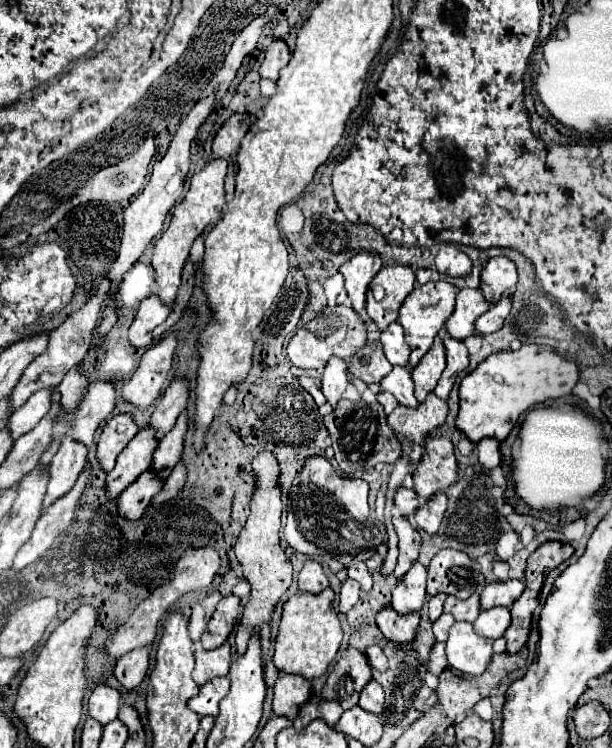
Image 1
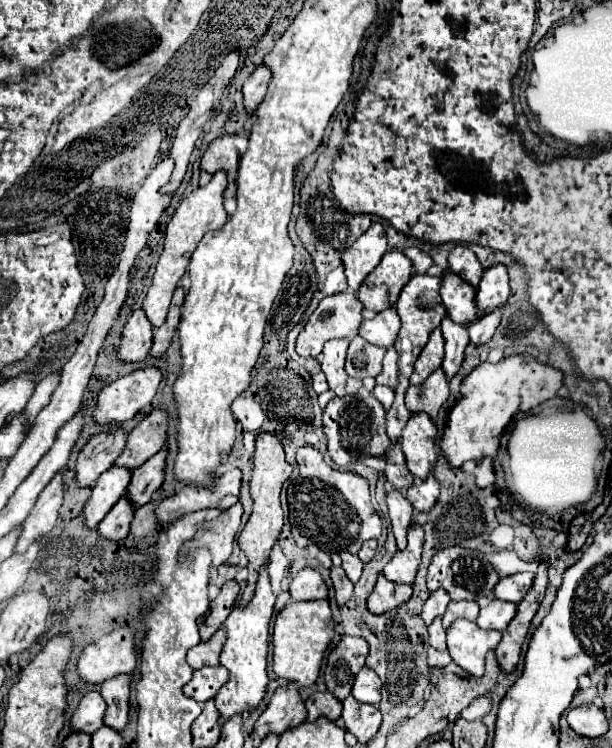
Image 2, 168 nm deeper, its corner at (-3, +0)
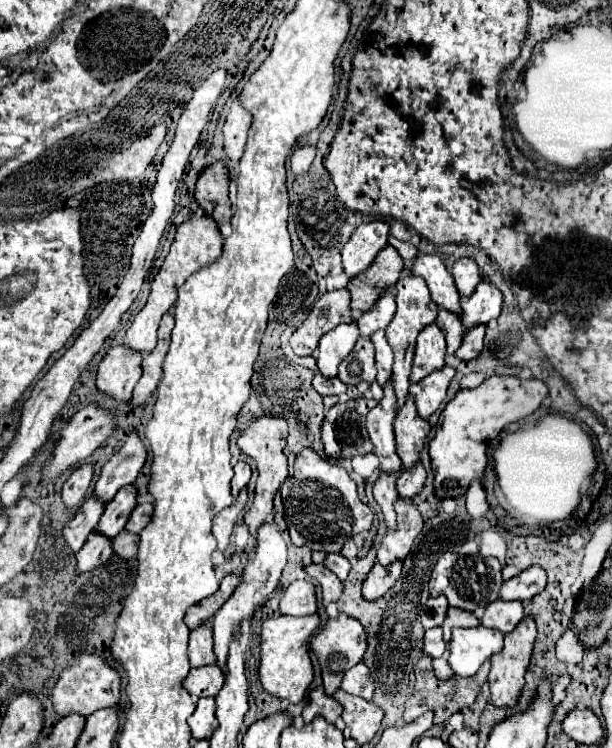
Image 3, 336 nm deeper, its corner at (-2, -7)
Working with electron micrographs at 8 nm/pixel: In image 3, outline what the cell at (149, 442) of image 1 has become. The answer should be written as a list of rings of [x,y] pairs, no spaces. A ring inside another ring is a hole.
[[[92,495],[90,499],[86,499],[80,505],[76,517],[64,527],[64,539],[68,541],[72,551],[82,549],[82,545],[88,539],[88,535],[96,529],[98,519],[102,517],[104,509],[106,509],[106,503],[102,499],[98,499],[96,495]]]

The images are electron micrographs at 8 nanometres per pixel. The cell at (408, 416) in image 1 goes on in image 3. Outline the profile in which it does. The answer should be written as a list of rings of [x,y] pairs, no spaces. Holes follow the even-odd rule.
[[[444,365],[442,369],[430,373],[422,381],[410,385],[410,395],[414,397],[418,415],[422,419],[428,419],[440,407],[440,403],[446,397],[446,389],[452,377],[454,377],[454,369],[450,365]]]

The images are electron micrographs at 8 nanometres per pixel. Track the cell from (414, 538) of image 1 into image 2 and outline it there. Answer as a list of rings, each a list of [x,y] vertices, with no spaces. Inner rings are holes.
[[[385,484],[385,492],[387,492],[391,528],[393,528],[393,534],[397,538],[397,548],[405,548],[407,546],[405,534],[407,534],[407,528],[409,528],[411,516],[413,516],[411,502],[405,498],[403,490],[391,488],[391,484]]]

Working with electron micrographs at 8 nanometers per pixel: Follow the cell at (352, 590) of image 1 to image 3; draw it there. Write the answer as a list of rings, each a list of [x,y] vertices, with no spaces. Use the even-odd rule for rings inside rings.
[[[310,565],[304,569],[308,575],[312,575],[320,585],[322,585],[322,595],[324,595],[324,605],[328,603],[336,603],[342,595],[342,589],[344,585],[340,583],[340,579],[330,571],[326,569],[324,565]]]

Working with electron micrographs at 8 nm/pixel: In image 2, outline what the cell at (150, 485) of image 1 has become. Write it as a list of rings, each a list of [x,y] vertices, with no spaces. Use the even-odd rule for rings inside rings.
[[[123,496],[111,510],[109,514],[99,522],[97,530],[103,538],[111,540],[111,542],[121,542],[127,538],[129,532],[129,524],[133,518],[133,506],[127,500],[127,496]]]

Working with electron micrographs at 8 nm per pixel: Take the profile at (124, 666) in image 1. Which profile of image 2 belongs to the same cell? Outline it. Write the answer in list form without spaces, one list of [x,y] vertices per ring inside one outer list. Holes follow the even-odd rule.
[[[115,676],[101,684],[99,692],[103,700],[107,702],[107,710],[103,716],[103,726],[121,732],[127,724],[127,712],[129,712],[129,682],[131,676]]]

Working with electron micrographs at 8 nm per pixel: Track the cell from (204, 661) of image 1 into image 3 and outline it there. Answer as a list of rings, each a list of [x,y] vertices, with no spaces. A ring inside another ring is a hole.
[[[204,623],[198,627],[198,631],[190,633],[190,645],[188,645],[188,659],[192,667],[204,667],[216,663],[214,651],[212,651],[212,625]]]

